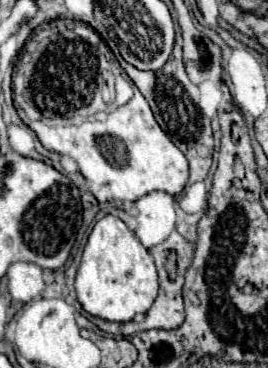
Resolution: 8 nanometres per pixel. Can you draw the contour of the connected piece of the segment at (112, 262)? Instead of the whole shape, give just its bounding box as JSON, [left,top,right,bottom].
[76,215,158,323]

